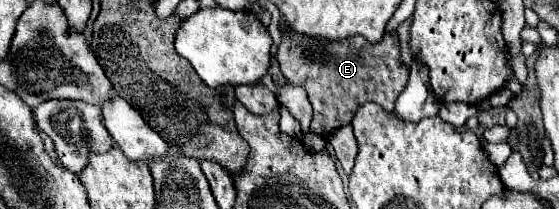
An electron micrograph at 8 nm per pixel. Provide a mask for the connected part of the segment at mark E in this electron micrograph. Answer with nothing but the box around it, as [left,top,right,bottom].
[279,22,409,136]

